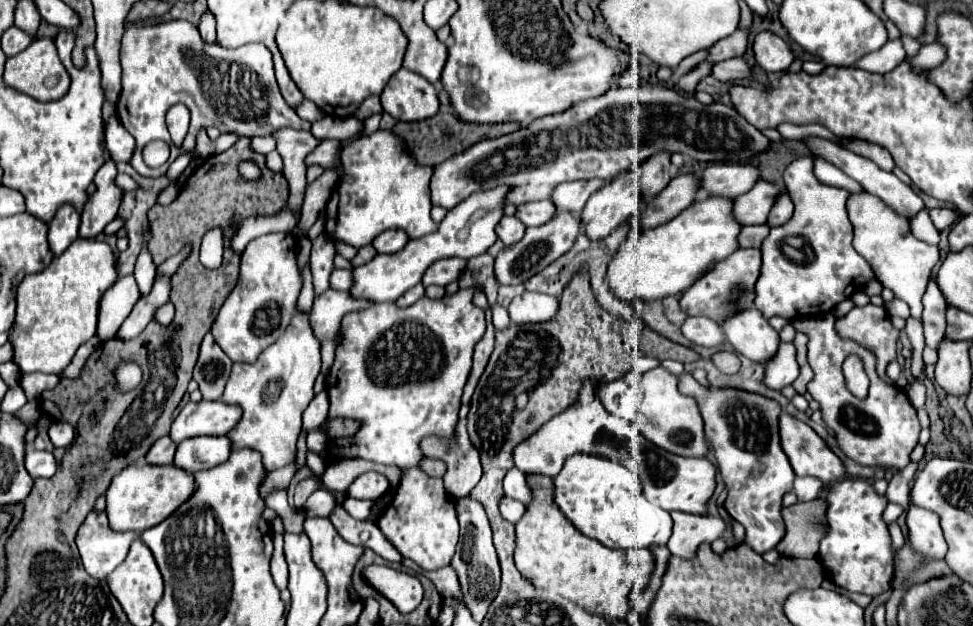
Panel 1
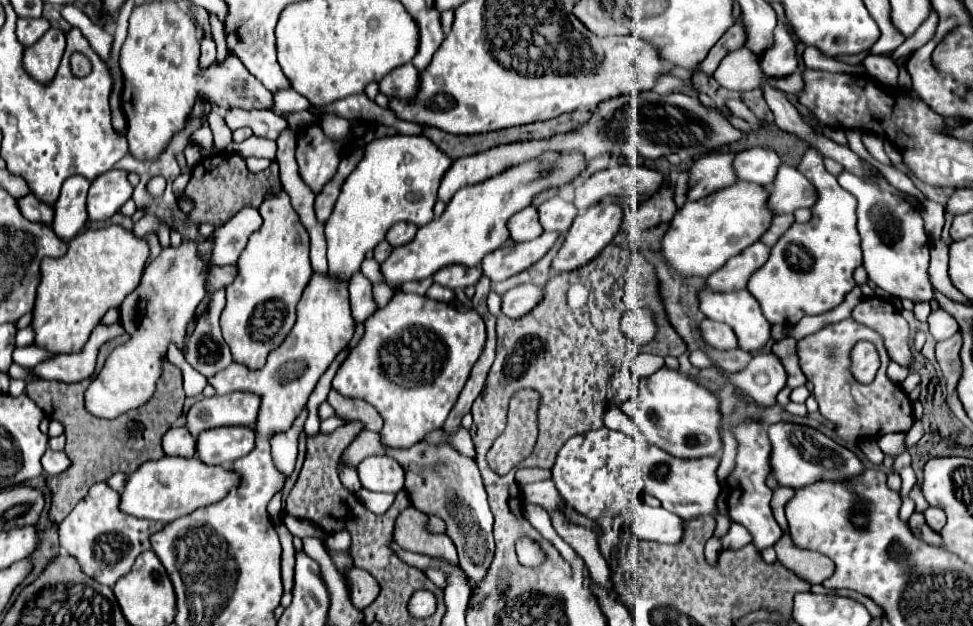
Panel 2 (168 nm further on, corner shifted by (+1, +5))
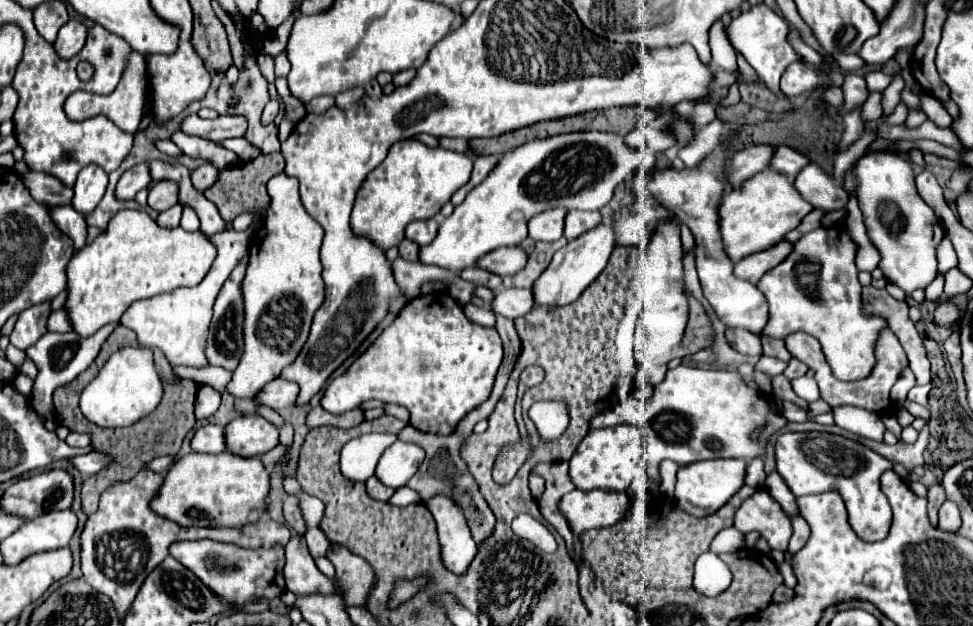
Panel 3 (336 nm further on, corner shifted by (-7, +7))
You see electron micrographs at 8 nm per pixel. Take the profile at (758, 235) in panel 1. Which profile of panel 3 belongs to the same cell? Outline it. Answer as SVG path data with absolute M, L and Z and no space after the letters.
M812 210L810 214L806 214L804 218L802 218L802 222L792 230L792 232L788 232L786 234L786 240L788 242L796 242L802 234L806 234L806 232L810 232L810 230L814 230L814 228L818 228L820 226L820 218L824 216L824 212L822 210Z

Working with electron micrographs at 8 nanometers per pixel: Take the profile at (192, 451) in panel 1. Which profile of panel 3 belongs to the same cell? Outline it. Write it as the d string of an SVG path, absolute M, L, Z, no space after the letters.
M258 414L238 416L224 426L224 440L236 456L262 456L278 444L278 428Z

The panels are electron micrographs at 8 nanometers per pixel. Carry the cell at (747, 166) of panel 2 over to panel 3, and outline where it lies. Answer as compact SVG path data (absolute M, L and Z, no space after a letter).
M776 146L768 168L776 170L776 172L788 176L788 178L794 178L806 164L808 164L808 158L802 156L800 152L792 150L788 146Z

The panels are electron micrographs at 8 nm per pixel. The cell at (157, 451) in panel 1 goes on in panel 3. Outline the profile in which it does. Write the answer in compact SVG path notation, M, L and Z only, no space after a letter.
M214 424L200 426L190 440L190 448L194 452L224 452L224 428Z

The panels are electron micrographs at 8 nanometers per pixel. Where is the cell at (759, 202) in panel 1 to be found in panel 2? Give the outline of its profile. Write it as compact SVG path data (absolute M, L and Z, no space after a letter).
M782 164L770 190L768 208L774 214L794 212L798 208L812 208L816 202L816 188L792 166Z

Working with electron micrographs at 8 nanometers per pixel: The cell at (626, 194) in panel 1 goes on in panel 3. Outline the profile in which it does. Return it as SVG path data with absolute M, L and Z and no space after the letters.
M598 224L596 228L580 234L580 238L570 240L564 248L560 248L548 270L544 270L544 274L536 280L534 290L534 298L538 304L548 304L548 306L564 306L568 302L574 302L582 290L596 280L596 276L604 270L612 250L616 246L616 234L612 224Z

